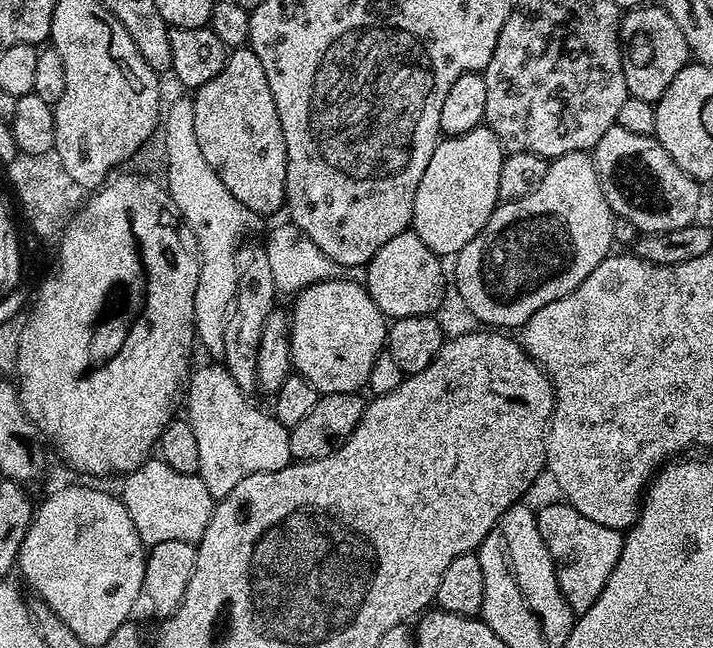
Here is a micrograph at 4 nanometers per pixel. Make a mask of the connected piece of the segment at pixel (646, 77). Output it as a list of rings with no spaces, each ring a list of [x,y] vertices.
[[[663,6],[630,8],[620,18],[620,47],[624,58],[624,77],[628,95],[655,104],[666,94],[670,82],[690,63],[690,53],[678,22]]]

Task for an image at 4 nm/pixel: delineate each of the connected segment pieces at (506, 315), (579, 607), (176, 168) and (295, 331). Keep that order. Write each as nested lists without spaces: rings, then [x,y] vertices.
[[[571,152],[570,154],[557,156],[549,163],[542,182],[538,182],[538,186],[533,192],[526,194],[526,198],[506,200],[497,204],[494,214],[490,214],[486,226],[482,226],[482,230],[478,235],[462,251],[456,253],[454,257],[454,263],[456,263],[456,292],[460,295],[461,302],[468,307],[469,314],[474,319],[481,320],[484,323],[481,325],[487,326],[492,330],[512,330],[508,328],[516,328],[516,330],[523,329],[524,323],[530,318],[534,318],[534,314],[538,314],[538,310],[542,310],[542,306],[550,306],[550,302],[554,302],[558,298],[570,294],[590,275],[594,270],[594,266],[601,264],[610,255],[614,248],[612,235],[614,234],[615,221],[616,216],[602,194],[602,186],[596,173],[595,159],[588,152]]]
[[[567,502],[548,504],[536,512],[538,534],[542,534],[542,542],[546,542],[546,550],[550,550],[550,558],[554,562],[558,590],[562,598],[577,616],[586,614],[594,602],[602,594],[606,586],[606,578],[618,566],[618,558],[622,554],[625,533],[619,528],[602,526],[599,522],[586,518],[577,508]]]
[[[191,99],[176,100],[169,108],[167,105],[162,116],[162,136],[163,132],[164,156],[168,159],[166,187],[180,214],[188,212],[185,221],[191,226],[200,250],[199,284],[194,298],[196,339],[199,347],[204,347],[210,355],[220,358],[224,355],[224,319],[232,307],[237,292],[237,250],[247,237],[245,235],[257,226],[259,219],[248,207],[238,202],[234,194],[223,185],[222,178],[218,178],[218,174],[210,170],[210,162],[206,162],[198,146],[198,137],[194,135],[194,106]]]
[[[344,279],[323,280],[302,289],[295,297],[296,305],[290,308],[290,350],[293,369],[299,376],[306,378],[306,382],[313,384],[316,391],[321,394],[359,393],[367,385],[374,358],[378,358],[378,354],[386,348],[389,321],[384,313],[378,310],[363,283],[355,284],[352,280]]]

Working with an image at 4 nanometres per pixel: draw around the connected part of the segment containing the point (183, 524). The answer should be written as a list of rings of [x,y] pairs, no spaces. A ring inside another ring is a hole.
[[[149,458],[142,466],[123,477],[122,499],[138,538],[146,546],[158,542],[190,542],[196,544],[206,530],[212,517],[214,499],[206,488],[206,482],[197,474],[178,474],[170,470],[163,460]]]

